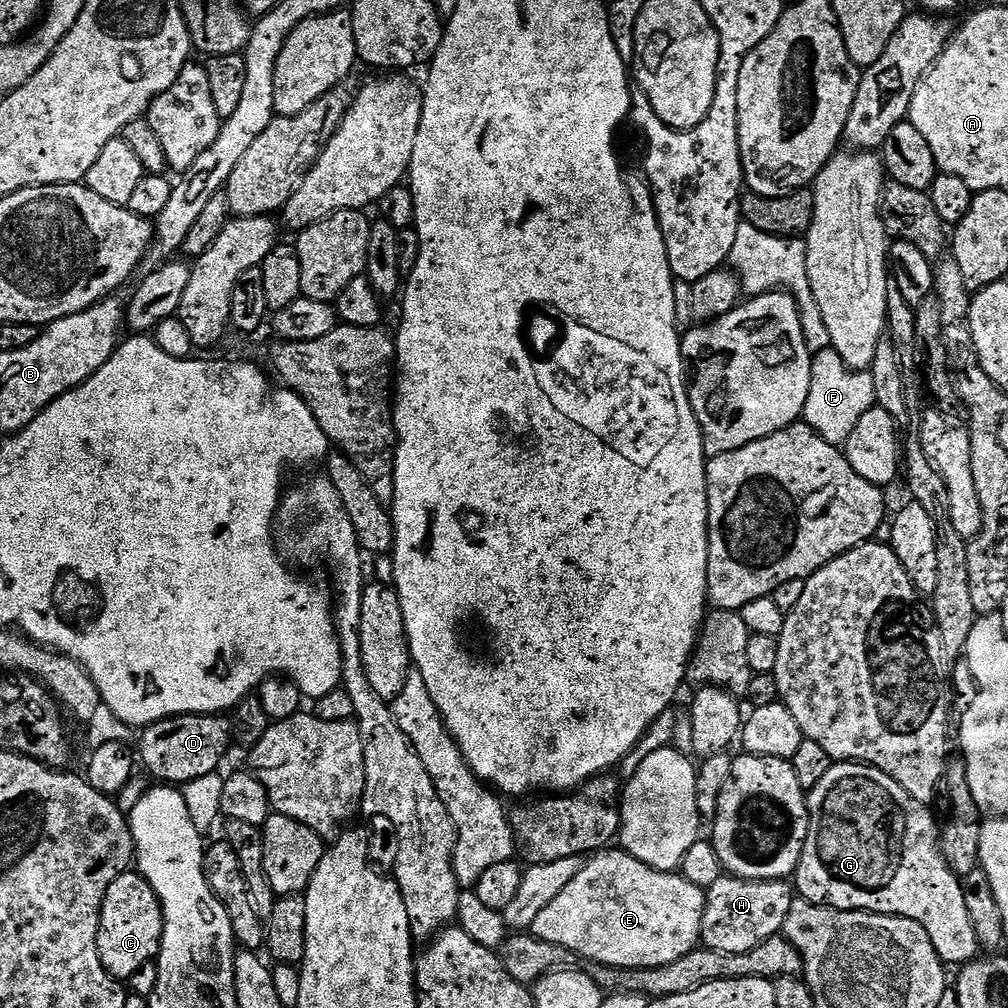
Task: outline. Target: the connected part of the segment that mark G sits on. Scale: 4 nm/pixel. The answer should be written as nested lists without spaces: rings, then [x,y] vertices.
[[[855,762],[833,763],[832,768],[826,770],[826,778],[822,778],[822,782],[818,782],[818,786],[814,786],[807,793],[807,797],[808,837],[806,838],[806,846],[802,850],[800,864],[794,873],[795,891],[803,899],[809,900],[811,904],[837,908],[843,912],[873,912],[883,916],[910,918],[914,922],[918,922],[918,926],[922,926],[922,930],[926,930],[926,934],[930,934],[930,942],[934,946],[938,958],[946,966],[971,964],[973,960],[981,955],[978,934],[974,934],[974,926],[970,926],[970,915],[969,911],[966,910],[961,877],[957,876],[954,870],[950,870],[946,858],[940,853],[940,832],[938,831],[938,824],[936,828],[936,820],[932,817],[931,812],[933,809],[929,805],[920,804],[914,798],[910,798],[910,794],[906,794],[906,790],[902,790],[902,786],[898,786],[898,782],[894,782],[894,778],[890,778],[890,774],[872,768],[869,764]]]

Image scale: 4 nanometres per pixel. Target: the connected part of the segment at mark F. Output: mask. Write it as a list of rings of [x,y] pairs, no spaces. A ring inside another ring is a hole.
[[[830,346],[813,355],[810,394],[806,398],[803,423],[809,424],[826,442],[844,446],[854,426],[858,426],[858,418],[862,418],[866,410],[874,407],[877,405],[871,371],[848,368],[846,362],[842,362],[842,358]]]

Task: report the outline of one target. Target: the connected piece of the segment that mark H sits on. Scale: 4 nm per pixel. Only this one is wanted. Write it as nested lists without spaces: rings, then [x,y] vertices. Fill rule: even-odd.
[[[721,875],[720,880],[707,888],[704,897],[700,927],[703,947],[722,954],[746,954],[746,950],[754,950],[783,929],[793,899],[791,883],[782,880],[738,880],[734,876]]]

